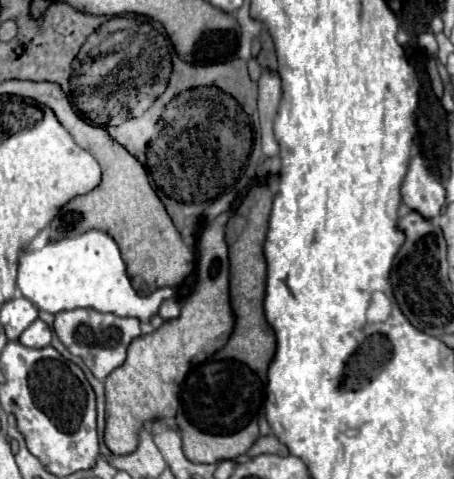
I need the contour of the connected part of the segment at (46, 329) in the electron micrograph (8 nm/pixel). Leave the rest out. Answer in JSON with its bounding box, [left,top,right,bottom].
[18,318,52,348]

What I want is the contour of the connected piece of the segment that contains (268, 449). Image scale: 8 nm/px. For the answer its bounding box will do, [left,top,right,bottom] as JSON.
[248,436,288,456]

